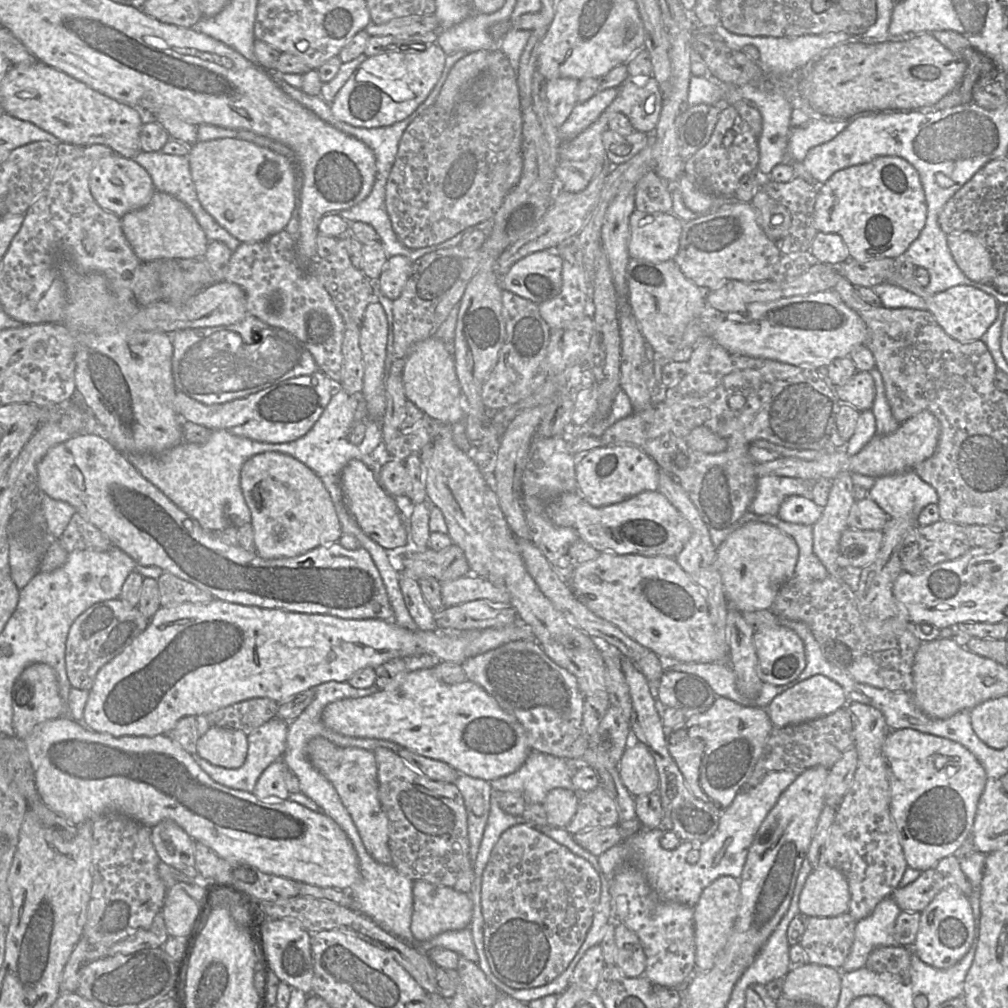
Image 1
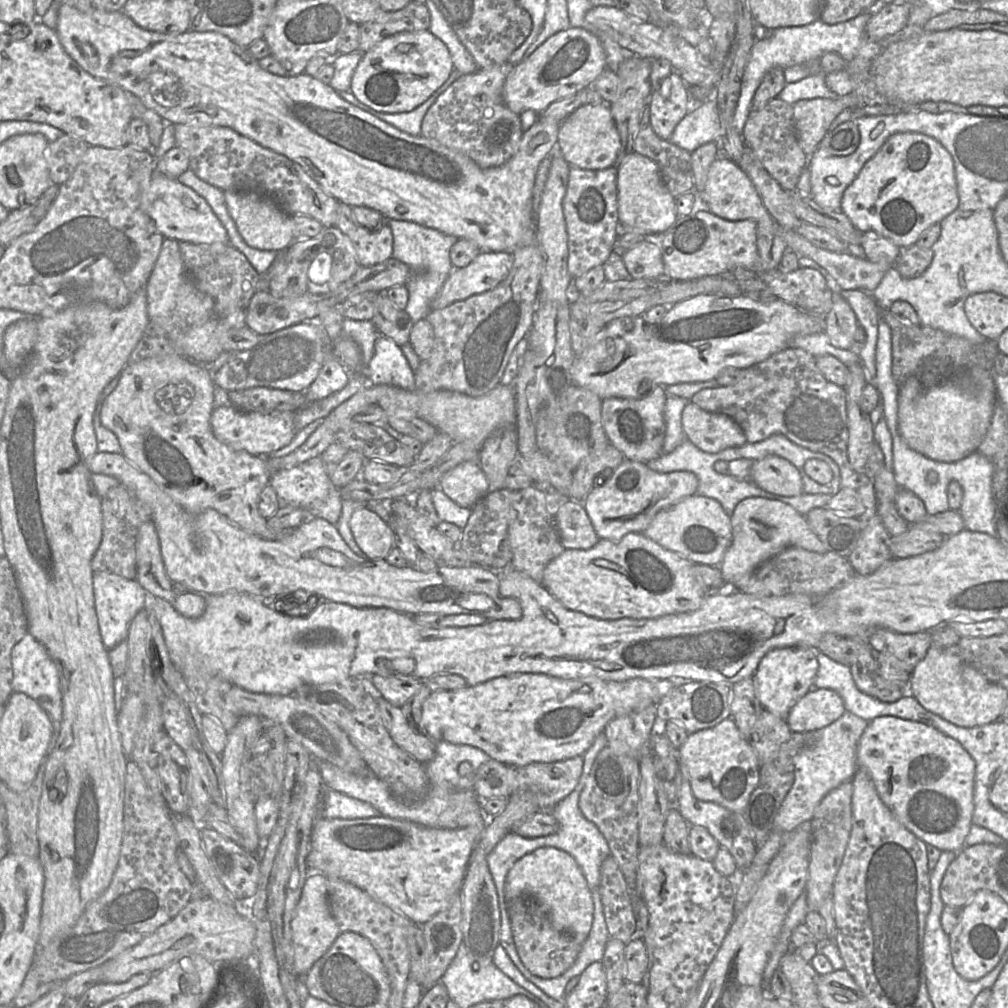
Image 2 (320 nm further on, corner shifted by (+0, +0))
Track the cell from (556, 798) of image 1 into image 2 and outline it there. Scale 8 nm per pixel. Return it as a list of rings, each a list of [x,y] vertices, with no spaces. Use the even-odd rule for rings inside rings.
[[[386,816],[362,819],[318,817],[312,828],[307,867],[311,873],[320,873],[325,877],[335,877],[353,884],[412,923],[423,925],[446,909],[456,894],[461,894],[467,866],[479,834],[479,829],[473,826],[457,829],[432,828]]]

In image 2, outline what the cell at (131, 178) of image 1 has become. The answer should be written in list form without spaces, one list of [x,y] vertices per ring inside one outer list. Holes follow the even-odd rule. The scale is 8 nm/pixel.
[[[154,170],[142,196],[142,207],[165,237],[194,244],[228,243],[227,231],[209,204],[190,187]]]

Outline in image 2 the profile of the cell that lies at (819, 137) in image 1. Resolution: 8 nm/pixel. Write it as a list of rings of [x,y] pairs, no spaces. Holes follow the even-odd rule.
[[[820,72],[793,83],[786,83],[778,97],[791,105],[802,99],[838,98],[839,96],[827,87],[825,77],[826,75]]]

